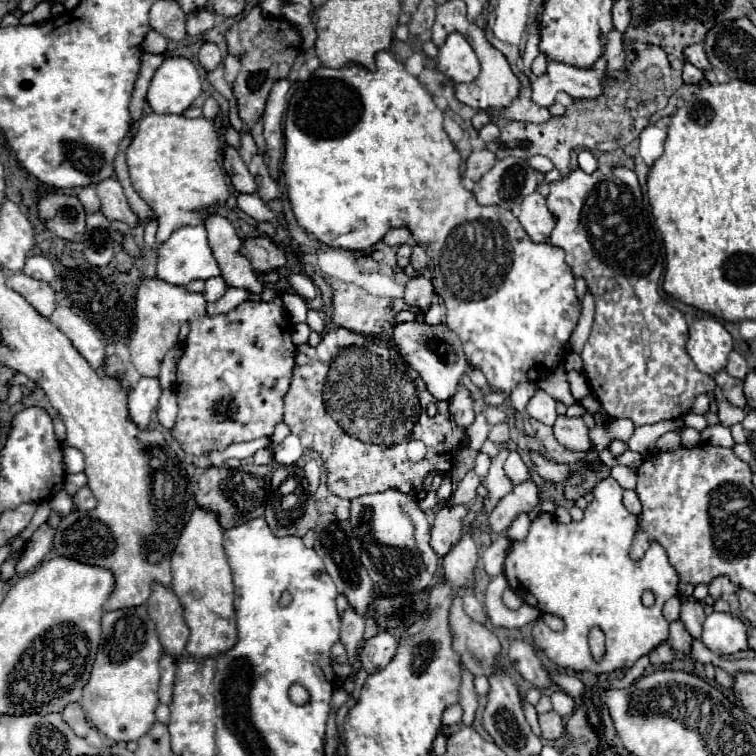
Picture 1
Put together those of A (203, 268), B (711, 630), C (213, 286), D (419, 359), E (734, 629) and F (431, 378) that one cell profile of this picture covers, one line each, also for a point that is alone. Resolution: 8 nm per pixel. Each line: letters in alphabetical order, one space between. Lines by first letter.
A
B E
C
D F

